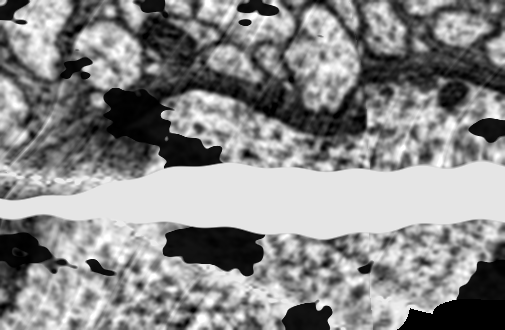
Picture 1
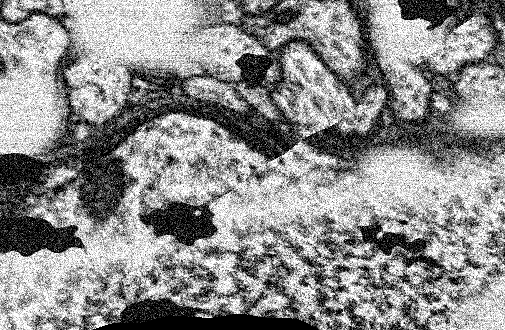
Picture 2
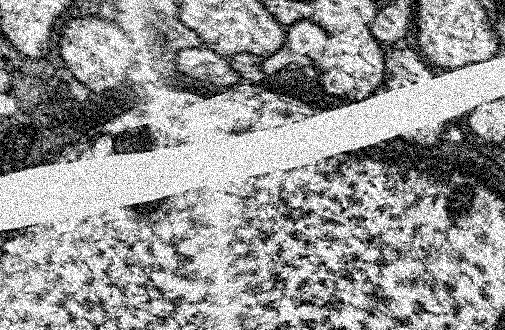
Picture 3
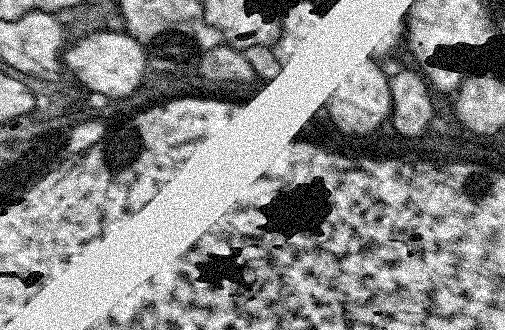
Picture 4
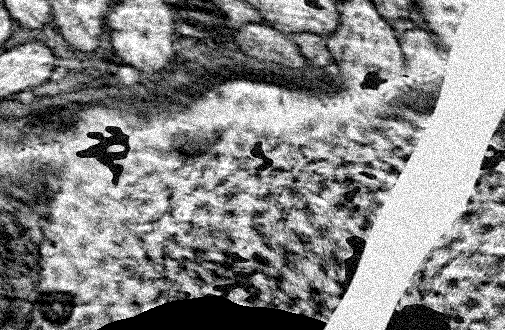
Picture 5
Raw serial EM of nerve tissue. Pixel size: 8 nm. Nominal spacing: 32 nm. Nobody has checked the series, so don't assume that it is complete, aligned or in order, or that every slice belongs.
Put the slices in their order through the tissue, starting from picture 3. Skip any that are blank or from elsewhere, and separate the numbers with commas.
3, 1, 2, 5, 4

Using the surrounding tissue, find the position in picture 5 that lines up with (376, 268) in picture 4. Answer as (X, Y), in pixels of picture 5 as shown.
(470, 232)

